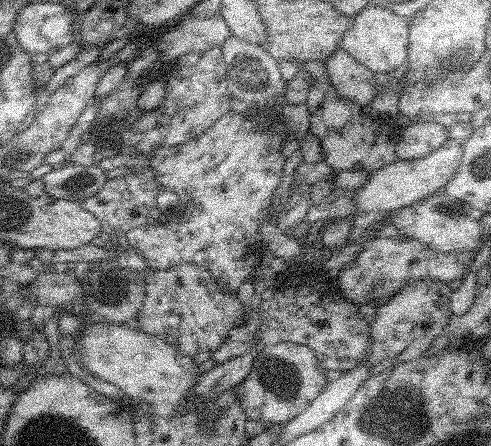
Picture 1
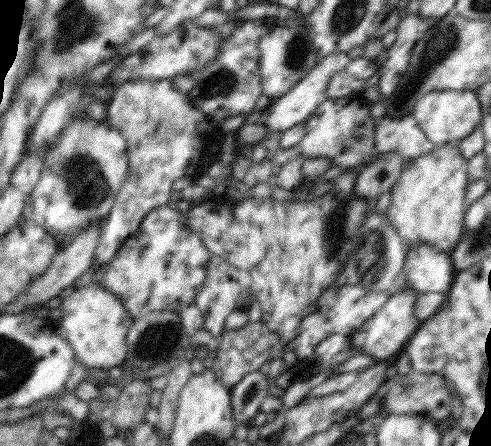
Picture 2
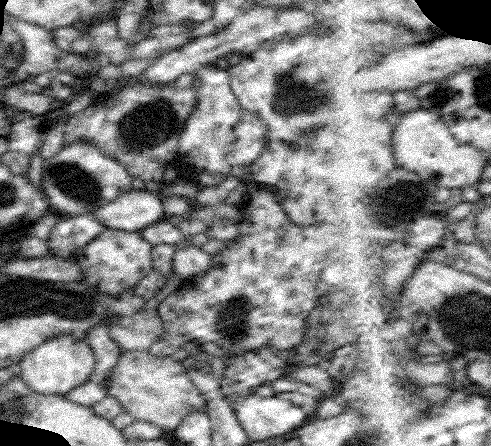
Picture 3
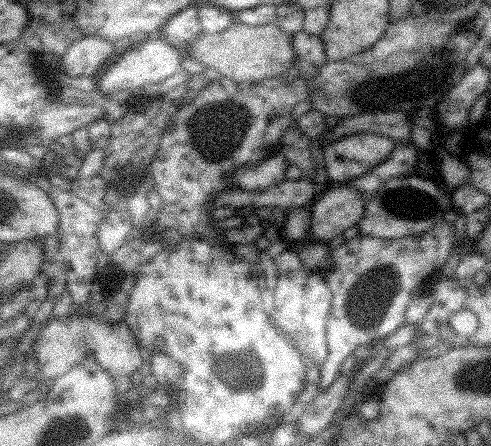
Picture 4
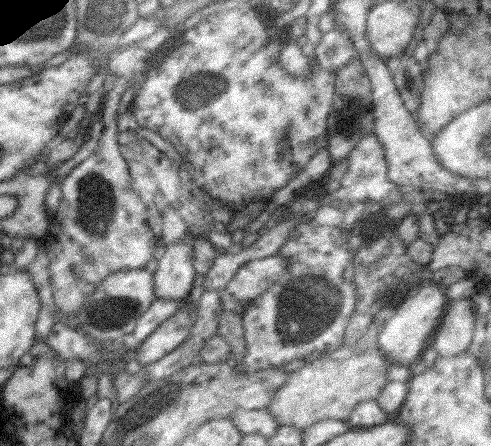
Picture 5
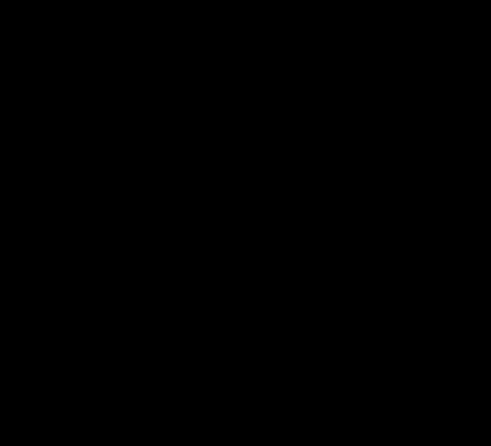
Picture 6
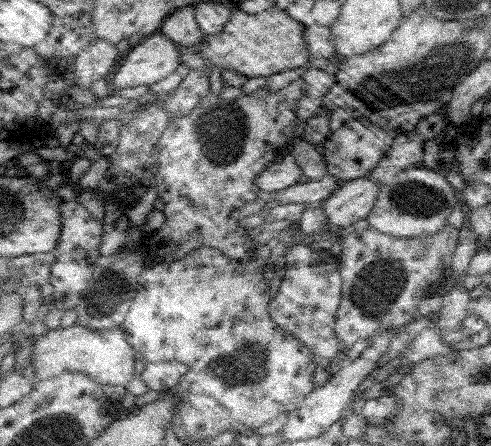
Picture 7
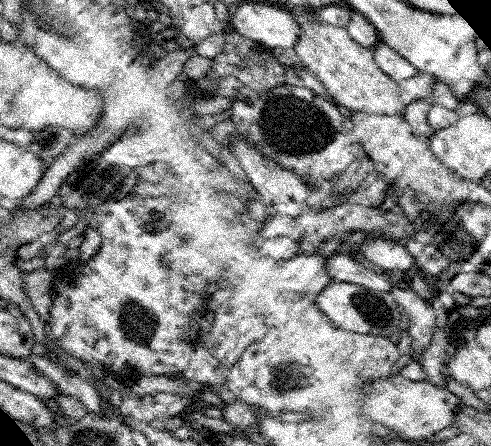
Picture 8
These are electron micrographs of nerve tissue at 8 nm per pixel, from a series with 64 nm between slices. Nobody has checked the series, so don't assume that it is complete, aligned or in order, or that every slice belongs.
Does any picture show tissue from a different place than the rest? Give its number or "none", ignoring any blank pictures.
none

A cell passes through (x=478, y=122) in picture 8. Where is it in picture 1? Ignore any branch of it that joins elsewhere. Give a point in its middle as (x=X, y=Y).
(x=380, y=40)

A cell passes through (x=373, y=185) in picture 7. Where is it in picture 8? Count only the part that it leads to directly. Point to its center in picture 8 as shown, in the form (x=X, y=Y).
(x=308, y=273)

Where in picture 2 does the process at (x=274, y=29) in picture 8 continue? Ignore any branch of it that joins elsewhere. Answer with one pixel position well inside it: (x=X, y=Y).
(x=394, y=323)

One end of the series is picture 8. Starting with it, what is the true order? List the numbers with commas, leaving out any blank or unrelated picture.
8, 5, 4, 7, 3, 2, 1

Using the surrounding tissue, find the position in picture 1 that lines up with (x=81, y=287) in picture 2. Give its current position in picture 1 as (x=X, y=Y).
(x=178, y=379)

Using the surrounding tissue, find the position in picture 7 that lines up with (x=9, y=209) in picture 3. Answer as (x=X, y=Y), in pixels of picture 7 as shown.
(x=474, y=152)

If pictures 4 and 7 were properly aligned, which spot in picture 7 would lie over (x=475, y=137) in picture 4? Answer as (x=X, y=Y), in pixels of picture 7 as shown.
(x=475, y=127)

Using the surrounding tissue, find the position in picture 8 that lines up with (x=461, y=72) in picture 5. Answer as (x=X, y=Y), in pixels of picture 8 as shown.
(x=23, y=89)

